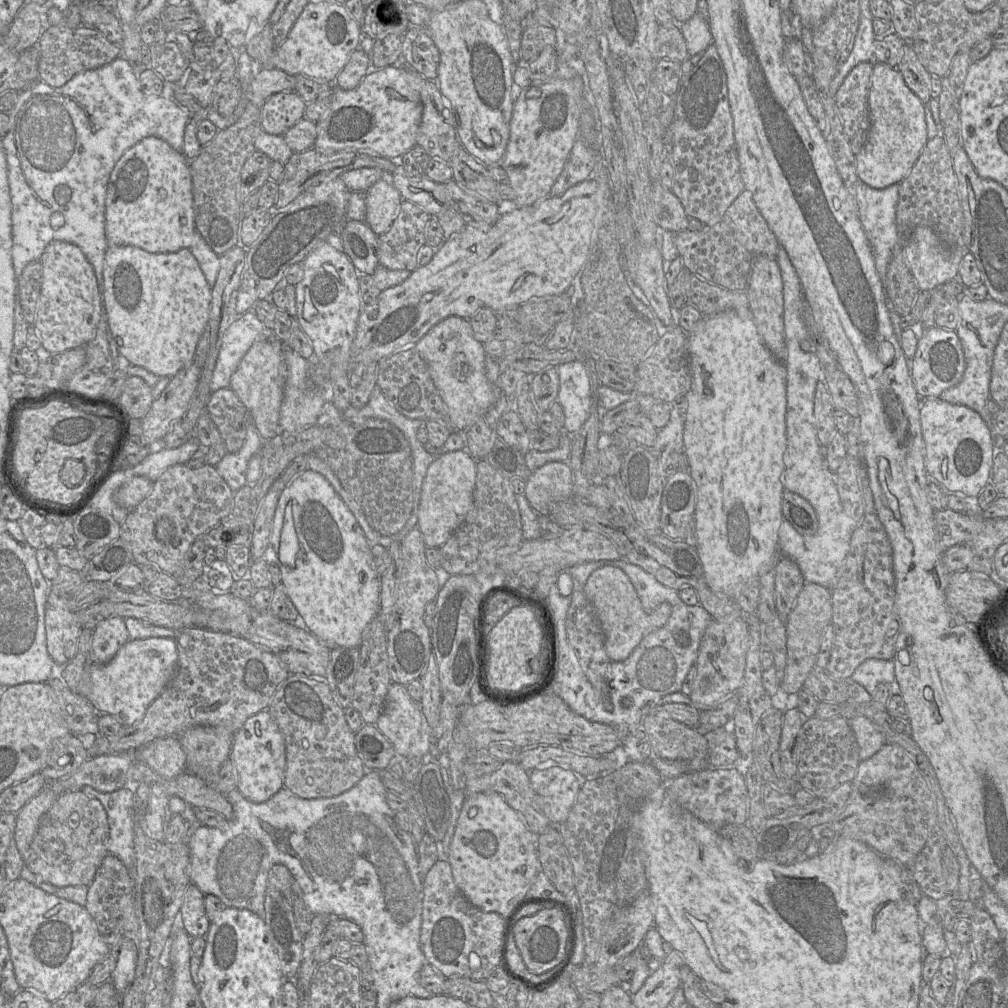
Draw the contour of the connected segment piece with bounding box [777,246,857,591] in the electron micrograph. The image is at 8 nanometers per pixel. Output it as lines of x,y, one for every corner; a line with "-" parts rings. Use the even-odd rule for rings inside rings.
779,246
777,262
780,268
783,282
784,299
784,339
786,345
786,449
783,455
784,468
781,474
781,482
785,490
796,493
806,499
813,507
817,519
818,529
814,535
802,535
784,518
782,518
778,531
778,550
783,556
792,559
799,567
805,583
815,583
832,591
838,578
840,569
846,559
850,548
850,540
857,524
848,517
842,507
838,490
835,483
835,474
832,472
826,460
825,450
818,441
817,431
814,424
814,395
818,381
822,378
822,367
819,357
814,352
805,352
800,344
804,339
810,339
810,332
802,319
802,306
804,302
803,290
799,277
790,262
785,249

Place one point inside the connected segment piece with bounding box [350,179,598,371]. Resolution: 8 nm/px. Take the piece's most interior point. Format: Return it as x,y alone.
532,252

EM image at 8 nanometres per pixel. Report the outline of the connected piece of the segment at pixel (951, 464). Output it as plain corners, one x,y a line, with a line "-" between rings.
935,398
921,399
920,422
925,443
925,467
944,493
958,493
973,501
990,481
994,459
994,443
990,428
975,410

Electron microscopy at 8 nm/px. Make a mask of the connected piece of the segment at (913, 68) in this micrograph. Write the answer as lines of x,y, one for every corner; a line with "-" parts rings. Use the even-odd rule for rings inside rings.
909,42
905,43
903,56
896,69
901,73
908,88
922,103
928,104
930,97
931,74
919,61

